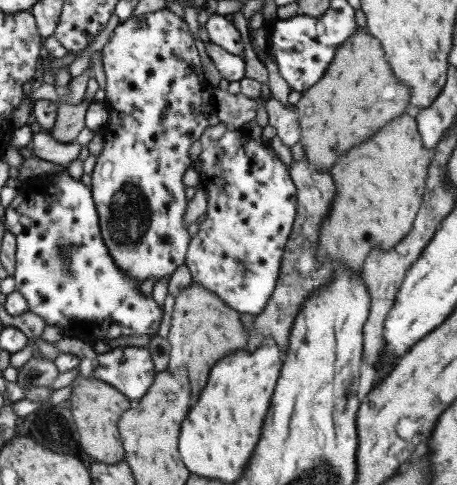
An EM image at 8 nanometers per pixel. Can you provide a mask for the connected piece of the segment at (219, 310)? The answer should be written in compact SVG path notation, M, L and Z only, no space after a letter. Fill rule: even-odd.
M191 281L174 297L172 308L166 336L170 346L166 370L187 377L190 400L195 402L204 388L208 370L228 352L245 348L248 333L243 330L240 314L236 310L229 308L214 292L195 281Z

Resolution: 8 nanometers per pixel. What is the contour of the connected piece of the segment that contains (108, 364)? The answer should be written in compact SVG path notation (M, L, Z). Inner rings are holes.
M115 347L105 353L96 353L91 366L79 366L81 376L106 382L131 403L136 403L149 390L155 372L146 348Z

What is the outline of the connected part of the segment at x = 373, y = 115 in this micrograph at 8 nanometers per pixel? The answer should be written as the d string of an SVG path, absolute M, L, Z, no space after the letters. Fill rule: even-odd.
M357 26L354 33L336 49L335 56L328 64L323 76L313 86L300 93L294 105L300 126L299 142L303 147L307 162L318 171L328 172L335 159L348 148L369 138L377 128L381 128L387 120L405 114L405 106L410 99L407 85L397 84L391 74L391 68L384 57L384 52L377 40L367 31Z

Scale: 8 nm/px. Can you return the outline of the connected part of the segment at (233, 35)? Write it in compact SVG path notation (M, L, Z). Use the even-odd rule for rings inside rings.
M210 15L204 24L208 39L230 54L243 58L243 42L232 21L227 21L223 15Z

